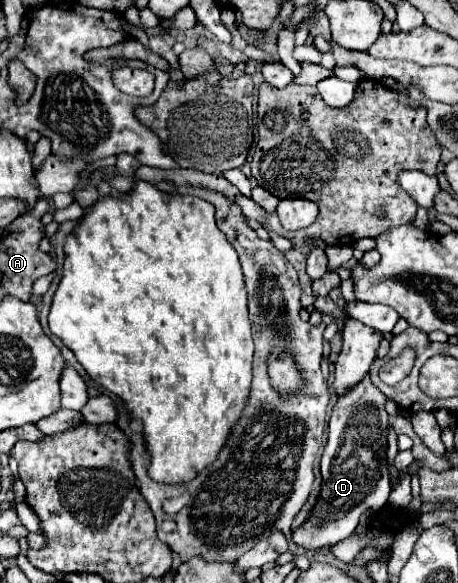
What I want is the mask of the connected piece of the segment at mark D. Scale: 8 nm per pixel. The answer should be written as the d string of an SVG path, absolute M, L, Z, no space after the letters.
M366 376L358 388L346 392L346 396L342 396L342 400L338 400L332 408L326 430L326 446L320 458L320 494L306 522L292 530L294 544L306 550L334 546L356 530L364 512L376 512L388 502L392 486L386 464L388 414L384 410L384 400L386 396L376 392L374 384Z

